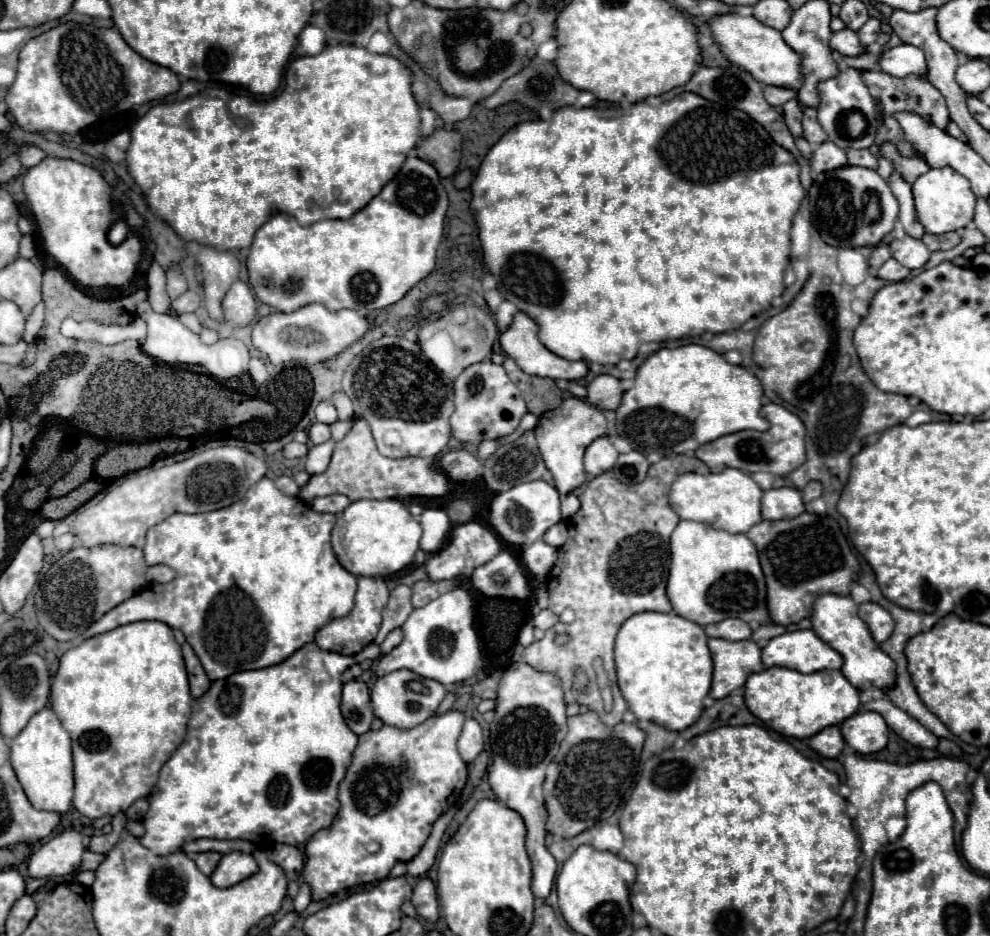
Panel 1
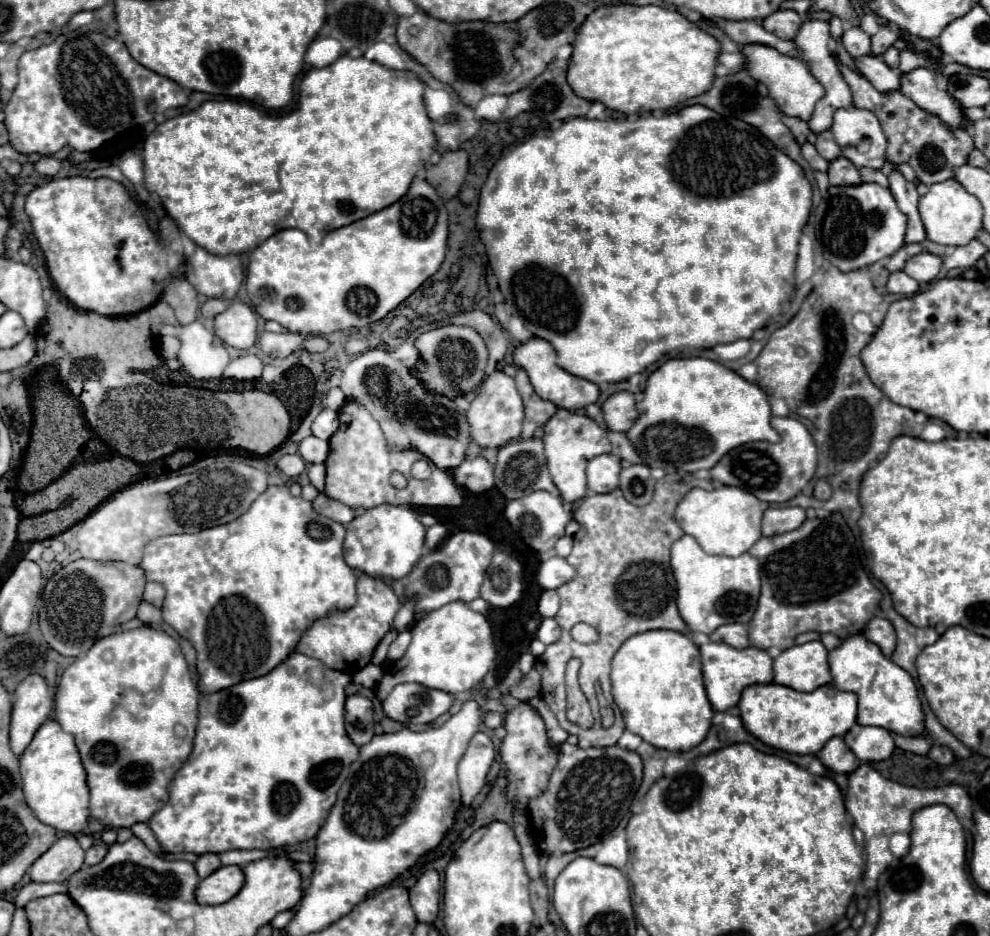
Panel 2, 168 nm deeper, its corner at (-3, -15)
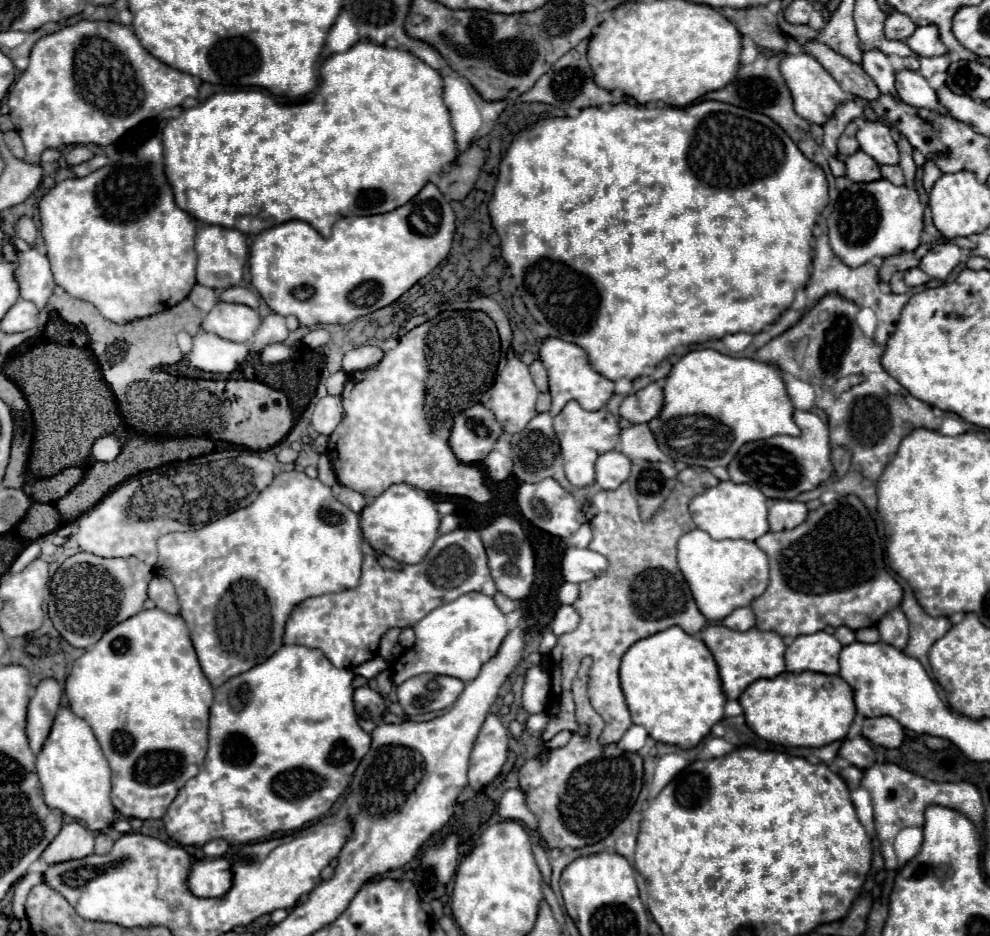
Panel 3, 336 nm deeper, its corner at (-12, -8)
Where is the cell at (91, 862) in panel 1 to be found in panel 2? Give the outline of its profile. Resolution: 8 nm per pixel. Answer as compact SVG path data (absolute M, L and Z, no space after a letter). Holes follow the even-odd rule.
M27 883L19 889L17 897L15 897L15 907L25 907L31 899L37 899L37 897L45 897L45 895L55 895L55 893L61 893L61 891L67 891L65 885L61 883Z

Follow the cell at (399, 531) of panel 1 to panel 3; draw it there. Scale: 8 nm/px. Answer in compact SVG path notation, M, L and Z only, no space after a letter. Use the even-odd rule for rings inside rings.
M394 484L360 514L364 540L374 548L376 554L386 554L400 564L418 564L424 560L438 538L438 524L440 514L436 512L434 500L426 492L408 484Z

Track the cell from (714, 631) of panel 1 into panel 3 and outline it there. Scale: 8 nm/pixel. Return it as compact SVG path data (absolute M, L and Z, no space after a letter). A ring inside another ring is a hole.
M736 608L730 616L726 616L722 620L722 624L726 628L738 630L738 632L746 632L756 624L756 616L754 616L754 612L750 608Z

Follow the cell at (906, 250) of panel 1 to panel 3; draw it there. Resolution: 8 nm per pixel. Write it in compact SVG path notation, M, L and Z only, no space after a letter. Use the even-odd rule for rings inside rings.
M934 244L928 254L920 260L920 270L928 276L944 280L952 268L960 262L960 248L954 244Z

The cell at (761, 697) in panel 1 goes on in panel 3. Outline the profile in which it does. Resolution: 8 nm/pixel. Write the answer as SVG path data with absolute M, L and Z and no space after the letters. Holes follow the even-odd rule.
M784 672L776 678L760 678L744 690L738 702L744 708L746 724L756 734L782 746L820 748L830 742L844 740L856 716L852 686L840 676L818 672Z

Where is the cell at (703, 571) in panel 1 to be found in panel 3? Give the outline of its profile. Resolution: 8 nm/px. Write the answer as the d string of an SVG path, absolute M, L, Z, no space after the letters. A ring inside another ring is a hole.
M698 528L678 540L678 566L692 590L698 610L710 622L720 622L732 610L750 606L768 586L768 558L754 542L714 540Z

